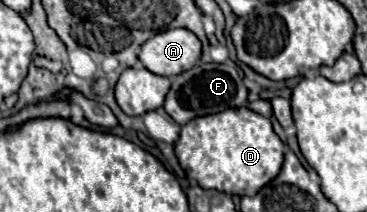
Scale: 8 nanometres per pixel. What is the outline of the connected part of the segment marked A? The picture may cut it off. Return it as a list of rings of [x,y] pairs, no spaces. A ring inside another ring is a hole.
[[[168,29],[154,35],[140,49],[138,59],[154,75],[174,77],[196,65],[202,57],[200,39],[188,29]]]

